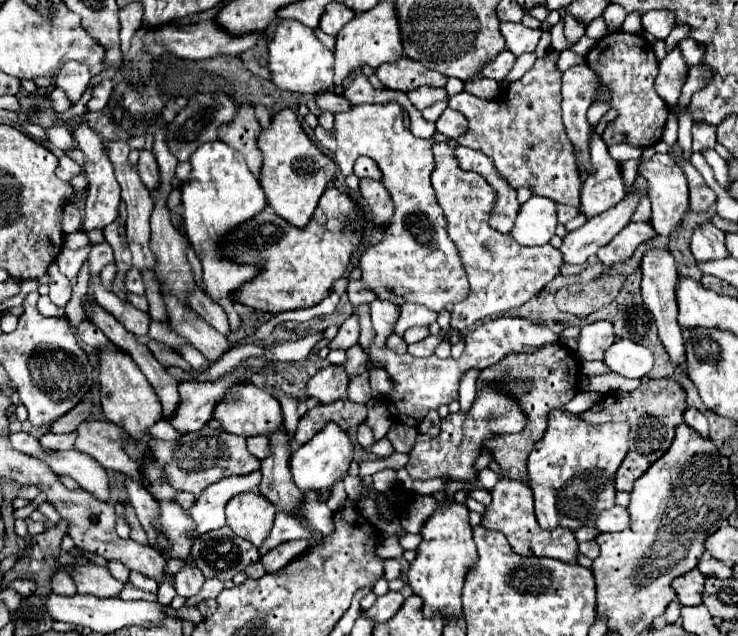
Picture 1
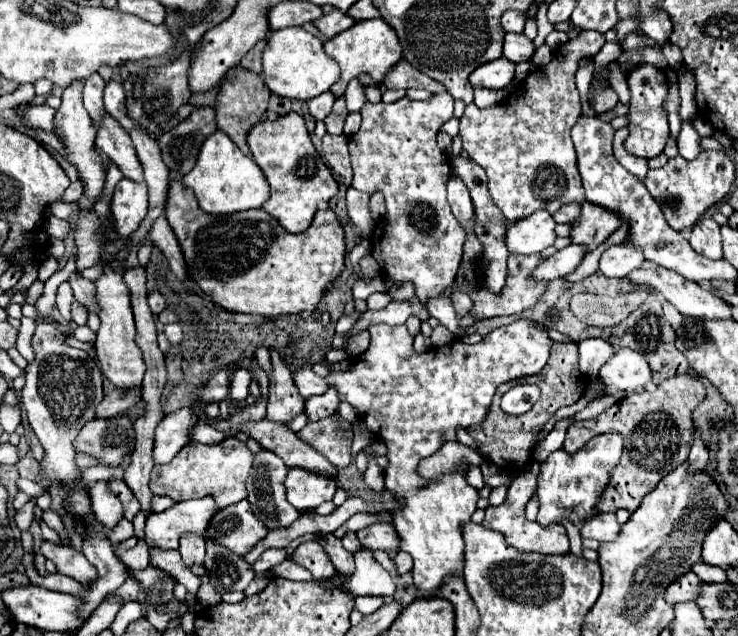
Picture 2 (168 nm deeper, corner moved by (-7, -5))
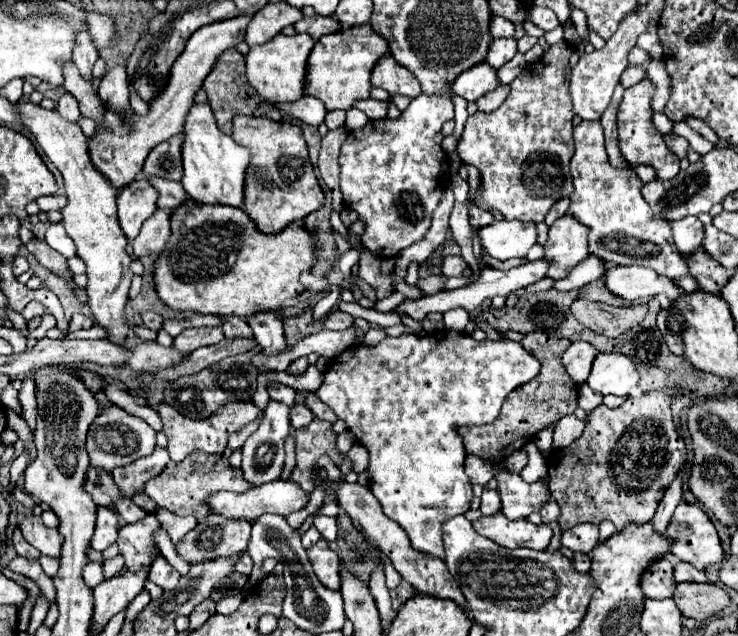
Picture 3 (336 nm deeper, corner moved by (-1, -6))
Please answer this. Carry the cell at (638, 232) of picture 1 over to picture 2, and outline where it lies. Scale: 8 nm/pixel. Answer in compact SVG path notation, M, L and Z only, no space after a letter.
M620 243L602 253L600 273L606 277L626 277L630 271L642 267L644 261L646 259L642 259L642 253L636 247L630 247L630 243Z

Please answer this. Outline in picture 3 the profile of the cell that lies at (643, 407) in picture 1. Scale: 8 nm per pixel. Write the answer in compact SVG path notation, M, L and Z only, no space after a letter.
M646 392L640 398L626 398L626 402L614 410L600 404L586 416L586 428L580 438L568 448L552 450L548 456L550 492L560 506L560 528L568 530L584 522L600 524L602 520L610 520L620 532L626 524L650 522L666 488L678 476L684 462L686 446L672 422L670 398L664 392Z

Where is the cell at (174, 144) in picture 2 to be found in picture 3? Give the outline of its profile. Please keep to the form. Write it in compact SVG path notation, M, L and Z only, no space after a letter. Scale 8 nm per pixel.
M182 134L172 136L170 140L158 144L144 164L144 176L166 178L180 182L182 178Z

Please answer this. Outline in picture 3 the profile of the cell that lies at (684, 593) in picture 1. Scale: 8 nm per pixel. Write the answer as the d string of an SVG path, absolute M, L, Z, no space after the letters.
M664 558L652 564L652 568L648 568L648 572L644 572L644 576L640 578L640 584L642 584L644 596L648 598L654 598L654 600L672 598L672 592L676 588L676 582L672 576L672 562Z

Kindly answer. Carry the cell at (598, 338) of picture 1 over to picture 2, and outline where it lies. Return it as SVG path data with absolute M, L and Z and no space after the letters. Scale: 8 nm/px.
M584 339L578 343L580 347L580 371L588 377L598 375L602 365L614 355L614 347L604 339Z

